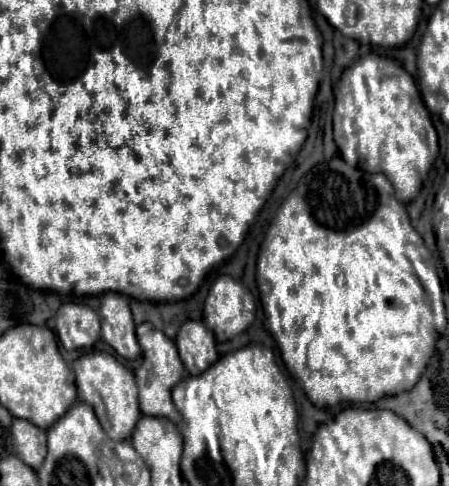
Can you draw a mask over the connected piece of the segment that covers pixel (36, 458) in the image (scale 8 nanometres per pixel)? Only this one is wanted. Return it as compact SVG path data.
M17 418L11 428L13 434L13 450L15 454L27 462L33 470L37 470L43 464L43 458L47 454L47 438L45 432L39 430L35 424Z

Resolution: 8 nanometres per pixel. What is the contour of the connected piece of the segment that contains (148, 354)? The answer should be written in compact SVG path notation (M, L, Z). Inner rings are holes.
M143 322L137 326L137 338L139 338L141 352L143 352L143 362L135 372L137 386L139 386L139 408L145 416L163 416L163 418L169 418L171 422L179 424L181 414L177 412L177 408L171 400L171 388L183 378L185 368L177 354L177 346L173 340L169 340L161 330L157 330L149 322Z

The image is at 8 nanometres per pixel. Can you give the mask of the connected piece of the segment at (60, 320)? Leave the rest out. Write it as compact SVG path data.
M67 302L55 314L57 336L65 350L89 348L99 338L99 316L88 305Z

